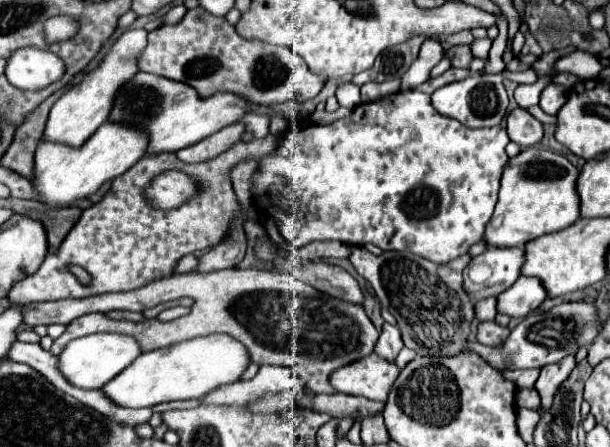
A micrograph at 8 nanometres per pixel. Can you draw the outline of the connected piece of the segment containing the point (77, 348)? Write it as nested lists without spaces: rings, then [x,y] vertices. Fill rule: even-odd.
[[[95,333],[71,341],[59,355],[59,369],[75,387],[81,389],[101,389],[115,375],[119,375],[127,365],[131,365],[143,351],[131,335],[121,333]]]

